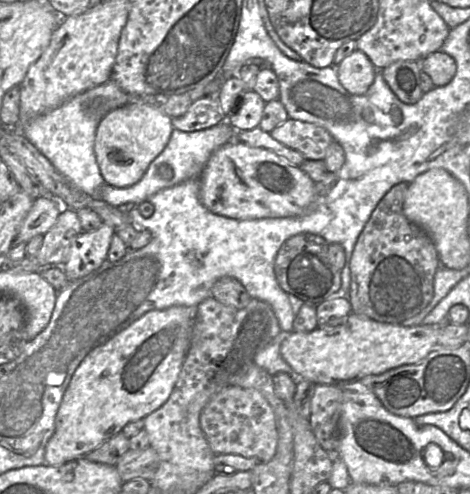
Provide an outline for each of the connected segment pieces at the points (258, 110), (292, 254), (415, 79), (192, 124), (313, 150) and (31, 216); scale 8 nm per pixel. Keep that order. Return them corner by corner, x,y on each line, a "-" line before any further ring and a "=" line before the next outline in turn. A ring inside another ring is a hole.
246,90
240,104
235,104
234,113
228,117
228,123
236,131
247,131
259,127
265,102
253,90
=
301,233
287,239
274,262
275,277
280,287
304,303
318,305
331,298
341,287
341,270
330,263
329,243
319,235
=
399,60
378,71
381,71
385,82
403,103
415,104
423,96
418,61
=
214,94
194,102
184,115
172,119
172,125
183,132
196,132
216,126
224,119
219,99
=
290,118
270,135
279,143
300,152
306,160
324,160
328,147
334,141
325,128
=
38,198
21,224
14,243
28,243
37,235
44,236
55,224
62,206
48,198

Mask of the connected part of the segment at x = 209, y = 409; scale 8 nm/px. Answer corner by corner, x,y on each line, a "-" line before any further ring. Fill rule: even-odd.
229,386
218,392
201,411
200,427
215,454
235,454
264,463
276,453
275,415
267,400
255,389

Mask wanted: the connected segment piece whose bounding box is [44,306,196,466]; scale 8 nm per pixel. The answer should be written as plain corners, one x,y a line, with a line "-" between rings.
172,306
145,313
104,345
91,351
73,374
55,419
55,430
45,449
45,464
58,466
86,456
121,432
129,422
144,419
170,397
190,348
196,308

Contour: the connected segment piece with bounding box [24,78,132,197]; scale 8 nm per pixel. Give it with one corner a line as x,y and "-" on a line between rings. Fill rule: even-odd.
110,78
104,84
80,93
54,110
31,120
24,127
24,137
33,144
64,177
75,184
79,189
91,196
99,197
99,190
105,184
105,181
101,175
94,152
96,130
100,121
107,113
126,104
131,97
131,95
123,92

